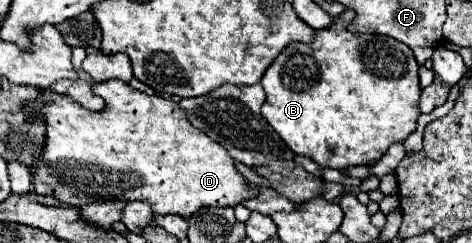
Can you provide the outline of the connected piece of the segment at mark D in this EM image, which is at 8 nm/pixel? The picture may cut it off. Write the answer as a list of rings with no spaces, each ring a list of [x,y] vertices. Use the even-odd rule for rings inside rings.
[[[104,81],[94,85],[94,93],[106,101],[102,113],[92,113],[78,105],[74,99],[42,91],[42,95],[30,103],[36,111],[44,113],[48,125],[48,143],[38,167],[34,169],[34,189],[40,195],[52,195],[70,207],[82,207],[98,199],[120,201],[148,201],[158,215],[180,215],[190,219],[204,207],[234,207],[258,195],[258,189],[248,185],[248,179],[238,173],[234,159],[228,151],[212,141],[204,131],[198,131],[172,99],[160,95],[146,95],[132,89],[124,81]]]

